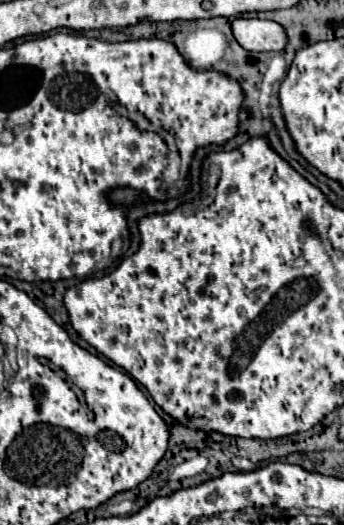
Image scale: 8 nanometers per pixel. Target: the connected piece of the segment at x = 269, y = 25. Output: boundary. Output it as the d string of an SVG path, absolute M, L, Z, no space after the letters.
M236 18L232 20L232 34L248 52L280 52L288 44L284 28L272 20Z

